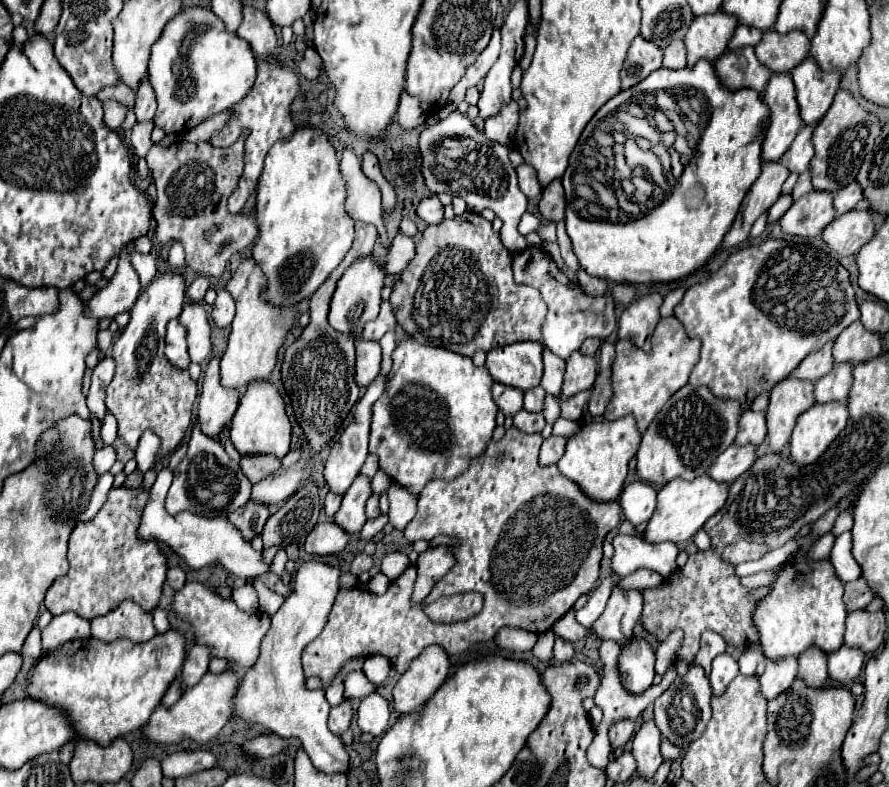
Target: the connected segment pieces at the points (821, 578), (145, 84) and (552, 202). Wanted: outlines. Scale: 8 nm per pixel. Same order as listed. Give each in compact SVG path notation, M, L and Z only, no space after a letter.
M808 535L808 537L802 537L802 539L798 537L796 541L798 541L798 551L790 561L794 567L780 565L780 569L776 571L776 579L770 583L770 593L756 603L756 609L752 613L752 625L758 631L758 641L764 649L764 653L766 653L766 657L772 659L772 661L782 659L786 655L800 655L812 645L830 653L830 651L836 651L844 643L844 621L846 621L846 615L848 615L846 605L842 601L844 583L838 579L830 559L812 561L806 555L806 551L818 541L818 535Z
M148 77L142 79L142 83L136 89L136 105L134 105L134 111L136 111L136 119L138 121L152 121L152 117L154 117L156 99L154 99L154 89L152 89Z
M556 179L556 181L552 181L544 189L538 209L540 209L540 215L546 221L558 223L558 221L564 219L564 205L566 205L566 201L564 201L564 189L562 189L562 183Z

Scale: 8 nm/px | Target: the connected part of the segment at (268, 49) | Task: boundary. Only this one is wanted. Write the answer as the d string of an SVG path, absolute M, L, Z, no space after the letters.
M244 7L244 21L236 35L248 41L258 57L270 57L276 51L278 37L274 33L274 25L262 11L254 7Z

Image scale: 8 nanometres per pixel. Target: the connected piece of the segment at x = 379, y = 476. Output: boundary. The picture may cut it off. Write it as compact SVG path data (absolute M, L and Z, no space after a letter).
M380 469L380 471L374 475L372 485L374 485L374 493L380 495L380 493L384 493L384 491L390 487L390 477Z

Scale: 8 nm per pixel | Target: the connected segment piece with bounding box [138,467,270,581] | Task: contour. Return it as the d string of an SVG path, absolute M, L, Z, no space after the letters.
M162 467L160 473L157 474L156 483L152 485L152 497L150 497L150 501L142 513L142 521L140 521L140 529L138 529L142 539L158 539L158 541L166 543L192 569L202 569L210 563L220 563L228 573L242 577L246 581L252 581L260 575L270 573L270 563L264 561L260 551L254 551L250 547L250 543L244 541L240 531L236 531L236 527L232 527L228 523L228 519L224 519L224 517L206 519L206 517L192 515L188 511L182 511L182 513L170 517L164 511L164 497L166 497L170 481L172 481L172 469Z

